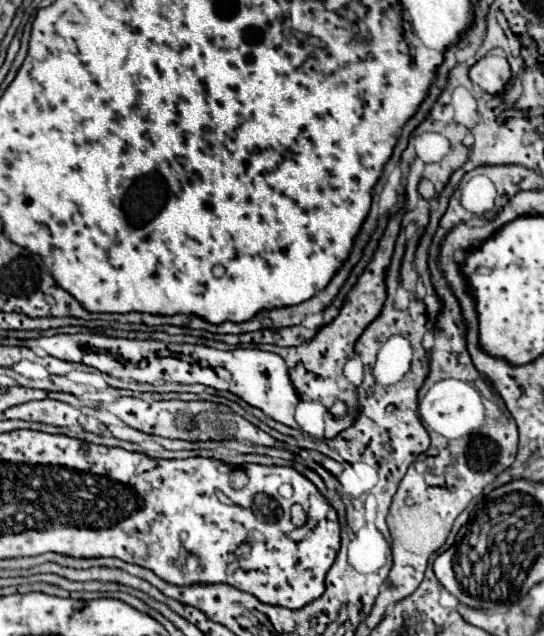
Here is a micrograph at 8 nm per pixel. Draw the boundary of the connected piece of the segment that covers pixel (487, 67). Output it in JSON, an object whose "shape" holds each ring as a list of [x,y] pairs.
{"shape":[[[487,55],[471,67],[469,77],[483,91],[487,91],[491,95],[499,95],[505,91],[505,85],[511,79],[511,67],[509,67],[505,57]]]}

